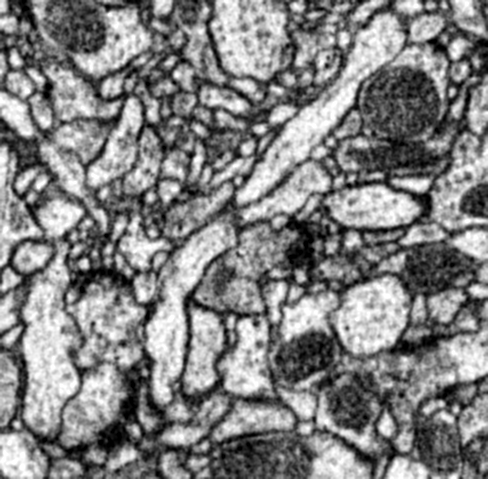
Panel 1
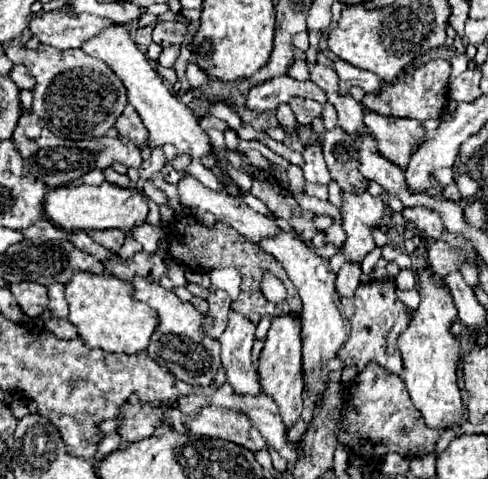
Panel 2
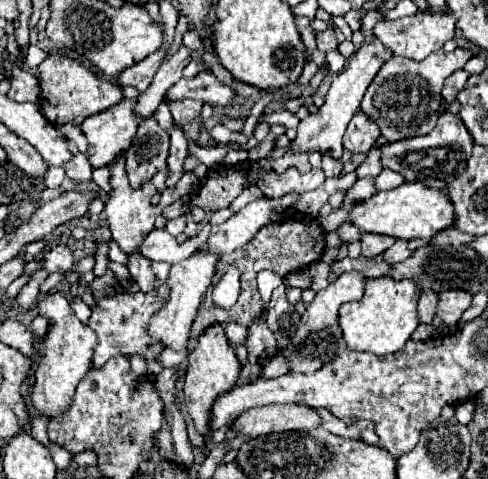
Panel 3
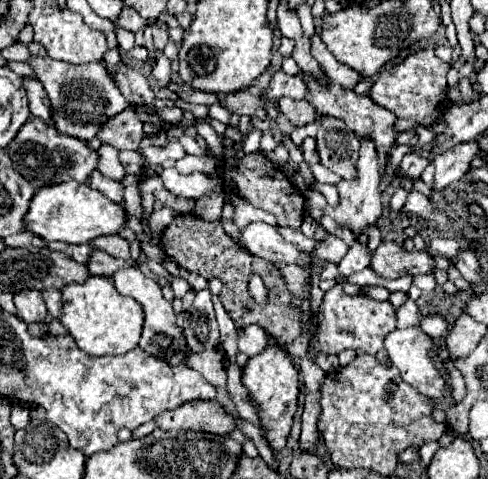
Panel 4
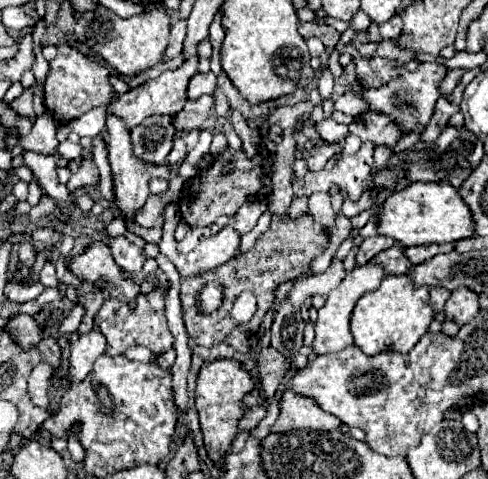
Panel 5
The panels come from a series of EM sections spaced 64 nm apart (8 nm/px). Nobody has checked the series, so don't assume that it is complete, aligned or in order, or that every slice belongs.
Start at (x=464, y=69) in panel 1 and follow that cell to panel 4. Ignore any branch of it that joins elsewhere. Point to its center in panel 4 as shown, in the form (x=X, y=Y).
(x=40, y=105)

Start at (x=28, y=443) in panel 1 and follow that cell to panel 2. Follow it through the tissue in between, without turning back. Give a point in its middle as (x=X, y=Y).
(x=466, y=462)

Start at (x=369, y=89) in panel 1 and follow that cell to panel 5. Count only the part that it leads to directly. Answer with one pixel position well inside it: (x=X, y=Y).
(x=409, y=100)

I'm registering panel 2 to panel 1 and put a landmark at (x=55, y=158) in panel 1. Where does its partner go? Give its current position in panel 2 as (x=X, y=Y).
(x=436, y=156)

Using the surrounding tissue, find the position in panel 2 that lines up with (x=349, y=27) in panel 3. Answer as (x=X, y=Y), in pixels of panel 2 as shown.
(x=140, y=21)

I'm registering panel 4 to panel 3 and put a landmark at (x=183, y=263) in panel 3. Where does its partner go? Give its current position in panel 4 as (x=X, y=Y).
(x=304, y=263)

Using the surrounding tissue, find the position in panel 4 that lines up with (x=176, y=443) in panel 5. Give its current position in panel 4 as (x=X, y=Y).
(x=311, y=443)

